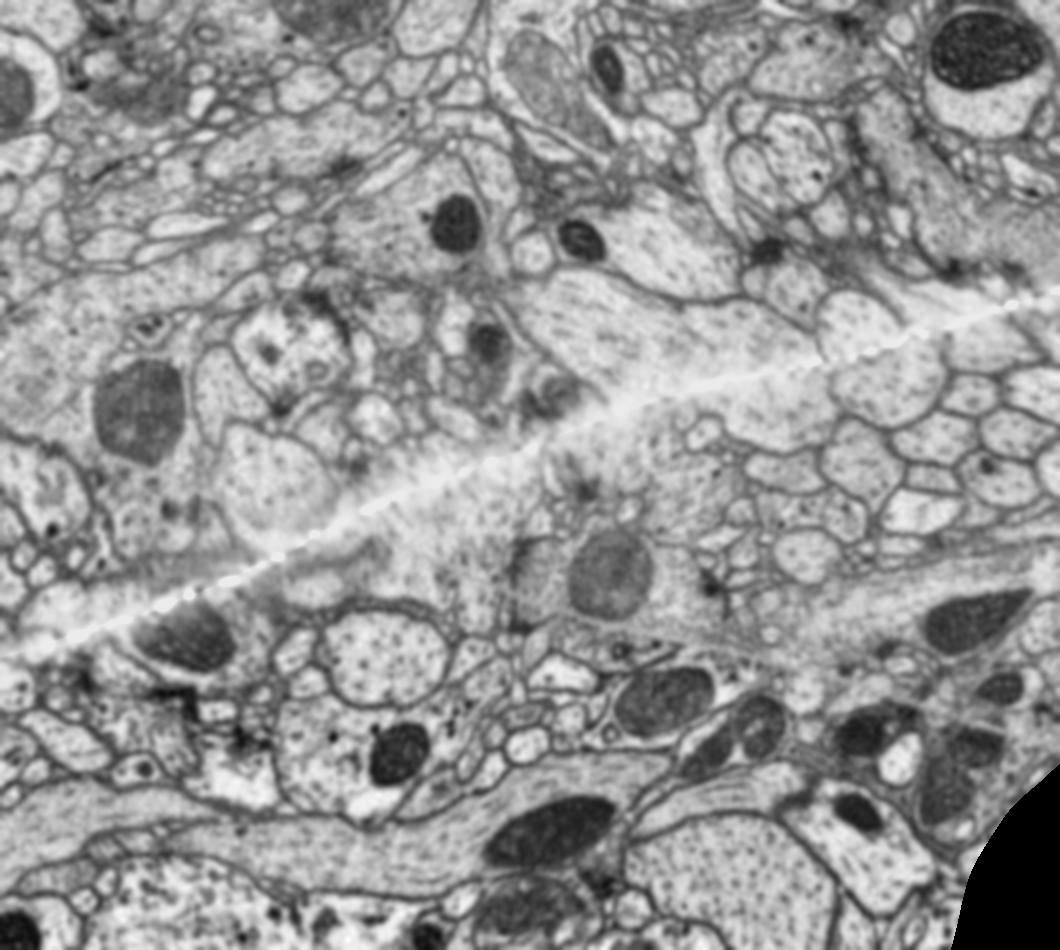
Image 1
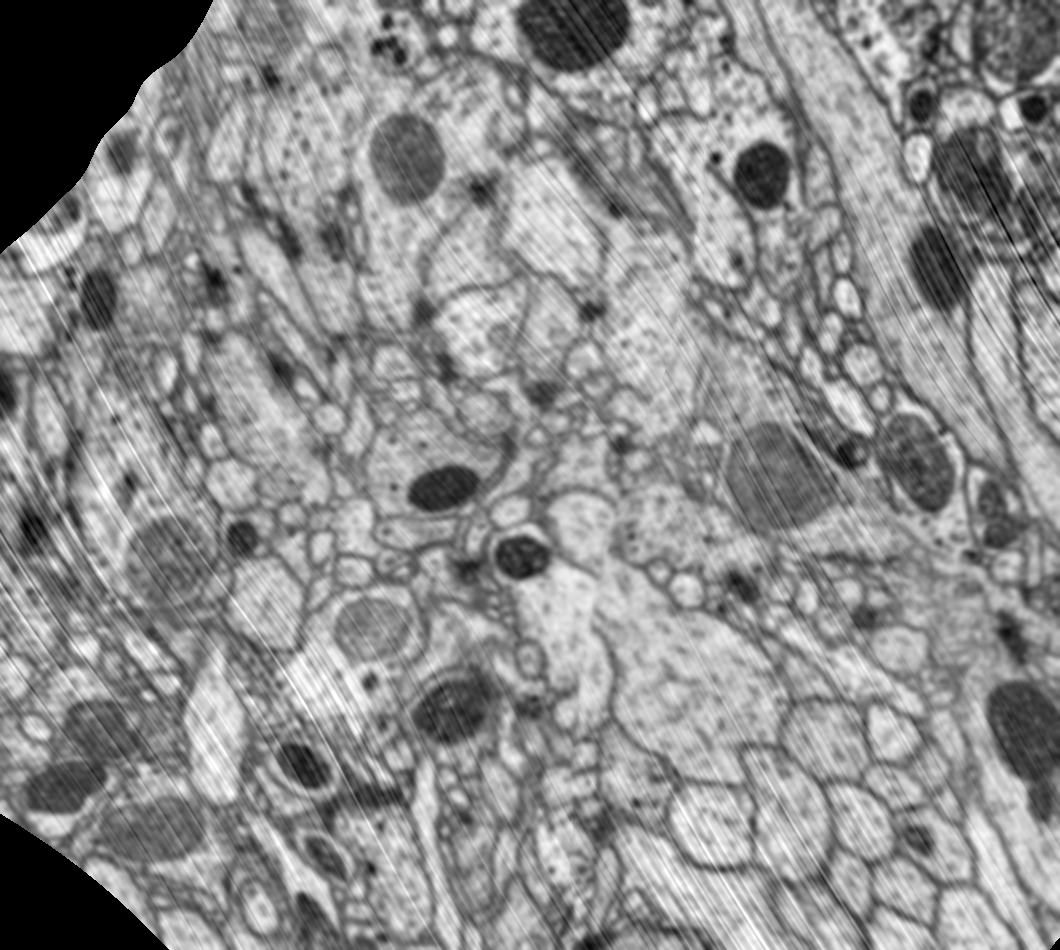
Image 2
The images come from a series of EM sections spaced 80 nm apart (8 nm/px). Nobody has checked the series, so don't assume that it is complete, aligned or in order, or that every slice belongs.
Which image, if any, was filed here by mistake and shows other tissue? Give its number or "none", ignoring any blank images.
none

